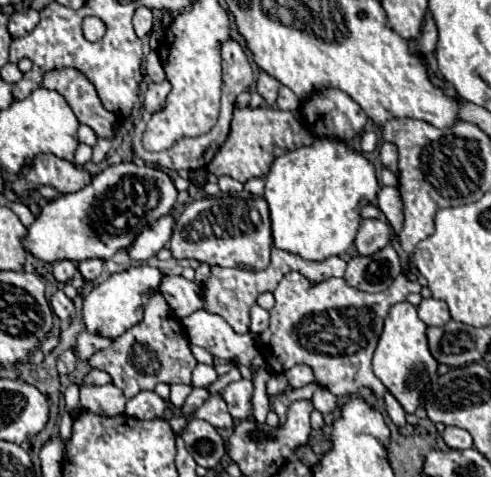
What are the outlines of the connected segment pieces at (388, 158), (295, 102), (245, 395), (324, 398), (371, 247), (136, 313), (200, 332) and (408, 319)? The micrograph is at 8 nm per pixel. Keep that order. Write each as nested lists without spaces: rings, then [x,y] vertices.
[[[382,144],[380,146],[380,158],[382,158],[382,164],[386,168],[390,168],[392,172],[398,172],[398,168],[396,168],[398,154],[396,154],[396,146],[394,144]]]
[[[280,86],[276,106],[278,106],[280,110],[296,110],[296,108],[300,106],[300,100],[298,100],[298,96],[296,96],[296,94],[294,94],[290,88]]]
[[[242,378],[238,382],[230,382],[228,388],[224,388],[220,394],[224,402],[228,404],[228,412],[232,418],[242,420],[252,414],[252,406],[250,406],[252,382],[250,380]]]
[[[320,388],[312,396],[312,404],[314,404],[316,410],[326,414],[326,412],[332,412],[336,408],[336,396],[332,392],[328,392],[326,388]]]
[[[362,220],[356,234],[356,250],[362,256],[370,256],[390,242],[390,226],[382,220]]]
[[[144,264],[136,266],[136,268],[128,268],[124,272],[110,274],[108,280],[104,280],[102,284],[96,284],[94,290],[84,296],[82,324],[84,324],[86,332],[100,334],[100,336],[110,338],[110,340],[122,336],[128,328],[132,328],[134,324],[138,324],[142,320],[144,300],[154,290],[158,290],[160,280],[162,280],[162,272],[158,268],[144,266]]]
[[[196,310],[182,320],[186,336],[192,344],[206,348],[220,360],[236,360],[252,368],[252,358],[260,352],[258,338],[254,334],[236,334],[230,324],[216,314]]]
[[[410,302],[394,304],[384,318],[384,330],[378,340],[376,352],[374,352],[374,374],[380,378],[380,382],[396,396],[396,400],[402,404],[406,412],[414,412],[420,400],[420,394],[432,374],[438,368],[438,362],[428,352],[426,342],[426,324],[418,318],[416,308]]]

